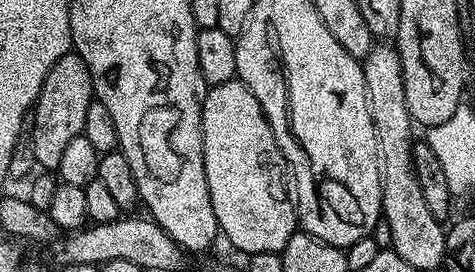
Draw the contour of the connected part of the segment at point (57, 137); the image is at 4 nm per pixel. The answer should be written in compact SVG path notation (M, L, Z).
M74 52L61 56L61 60L49 68L49 76L45 76L45 84L41 84L39 99L33 107L35 119L29 137L36 167L47 172L58 171L65 147L82 135L92 101L91 73L85 60L81 60L81 56Z

